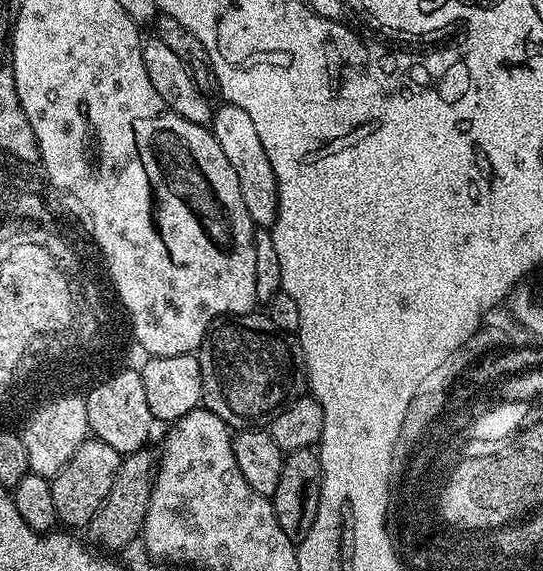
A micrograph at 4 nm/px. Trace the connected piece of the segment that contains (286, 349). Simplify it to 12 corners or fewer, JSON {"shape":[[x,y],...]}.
{"shape":[[260,312],[209,326],[202,406],[271,427],[306,390],[304,353]]}

